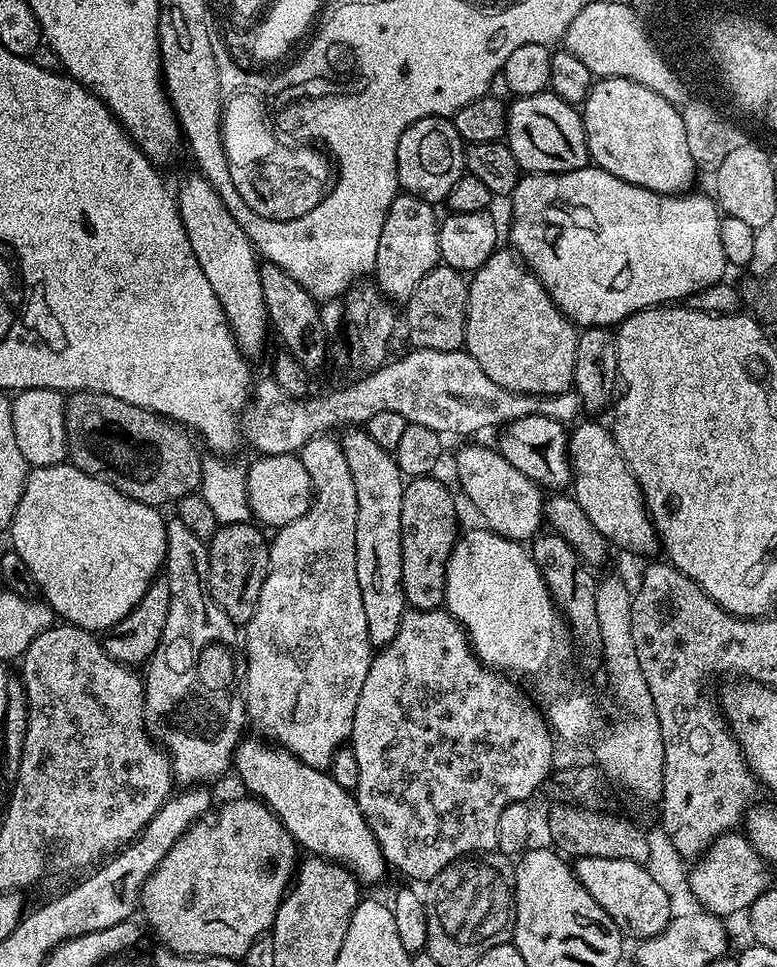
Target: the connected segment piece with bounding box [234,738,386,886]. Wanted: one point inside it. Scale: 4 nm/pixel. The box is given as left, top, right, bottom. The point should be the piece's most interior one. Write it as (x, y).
(324, 818)

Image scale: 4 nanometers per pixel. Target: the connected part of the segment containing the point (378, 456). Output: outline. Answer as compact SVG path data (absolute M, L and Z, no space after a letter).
M352 426L347 429L345 436L339 437L342 450L346 454L346 462L350 465L350 474L354 477L354 494L358 494L358 518L354 526L354 558L358 566L358 590L362 590L362 607L366 614L366 630L370 634L370 642L373 649L379 650L394 638L394 634L398 634L398 626L402 622L406 611L406 601L404 599L404 591L402 590L402 494L404 493L405 477L400 475L400 468L396 464L396 458L393 453L387 452L382 446L378 446L378 442L374 442L374 438L370 438L370 434L363 427Z

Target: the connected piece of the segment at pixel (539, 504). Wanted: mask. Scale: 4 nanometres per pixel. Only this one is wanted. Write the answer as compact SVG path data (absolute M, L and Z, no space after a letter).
M476 442L465 443L468 445L456 452L456 476L460 479L461 490L468 495L469 502L476 507L477 514L484 519L481 521L493 532L497 532L499 536L531 538L537 535L542 528L542 513L544 510L540 485L534 483L530 478L526 478L526 474L522 474L522 470L514 470L514 466L510 466L510 462L506 462L506 458L495 447L487 448L484 444L472 443Z

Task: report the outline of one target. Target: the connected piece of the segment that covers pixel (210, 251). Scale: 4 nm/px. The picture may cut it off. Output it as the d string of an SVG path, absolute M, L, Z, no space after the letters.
M193 174L186 177L181 182L180 189L175 189L174 195L186 238L190 238L190 250L194 250L194 258L198 258L202 274L206 274L218 302L222 302L222 310L241 354L246 358L253 358L263 350L264 343L270 337L266 302L262 302L258 253L246 230L238 226L234 214L226 210L226 202L218 198L214 186L210 186L204 176Z

